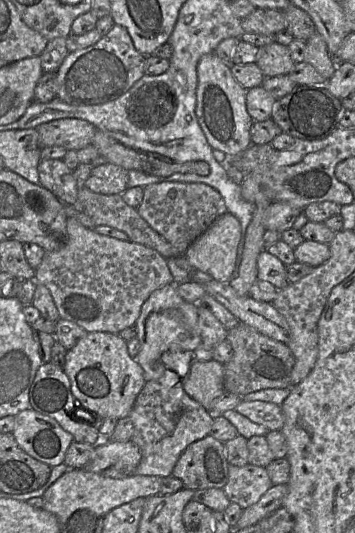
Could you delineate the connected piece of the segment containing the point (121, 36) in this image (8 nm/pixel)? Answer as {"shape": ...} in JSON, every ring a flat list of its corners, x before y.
{"shape":[[114,25,96,44,69,53,56,71,56,98,70,105,96,105,128,91,145,74,146,56,138,52,128,31]]}

